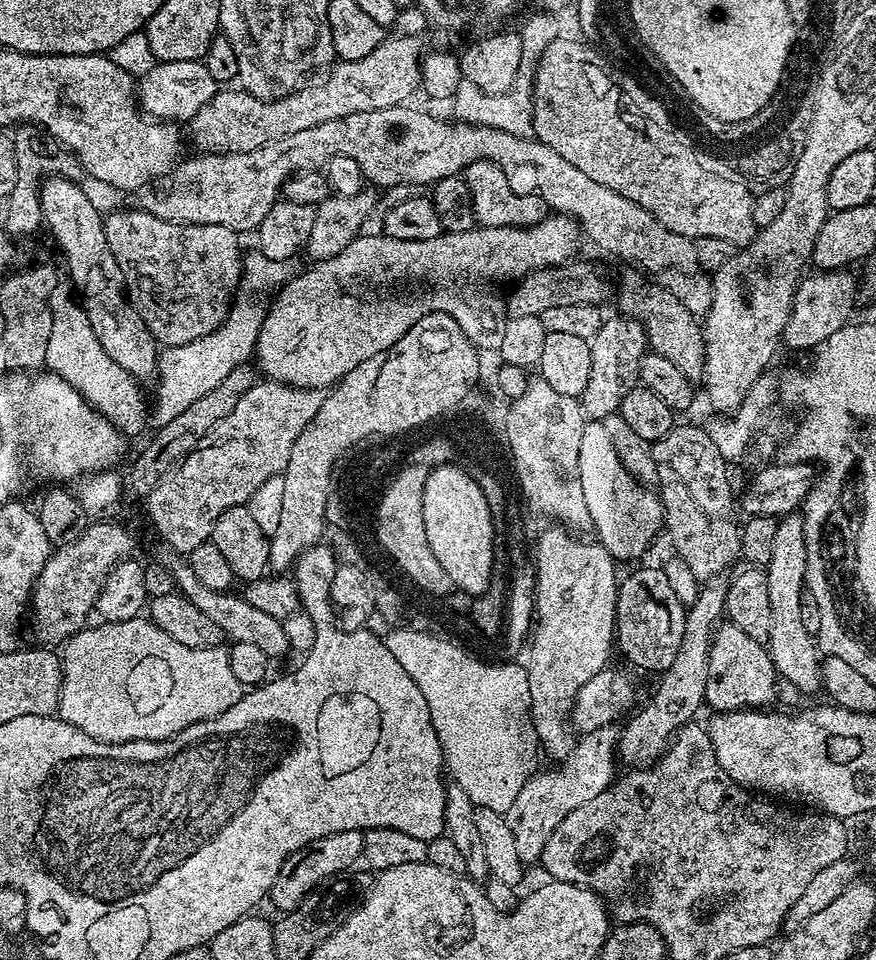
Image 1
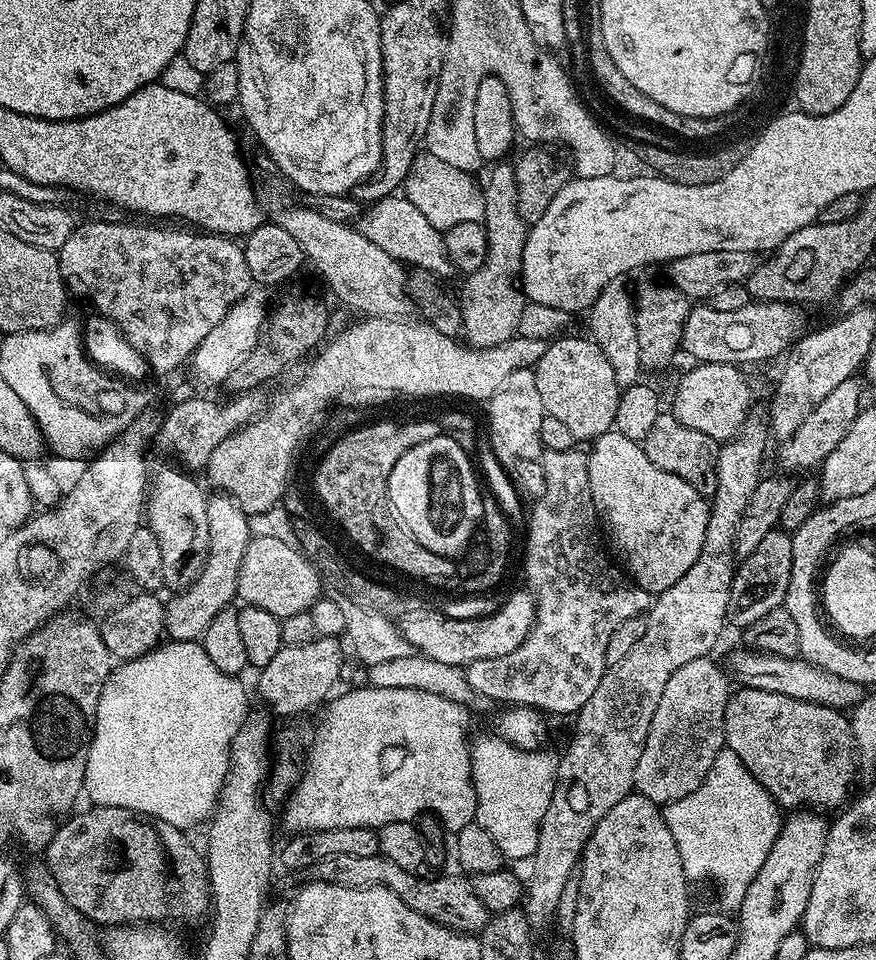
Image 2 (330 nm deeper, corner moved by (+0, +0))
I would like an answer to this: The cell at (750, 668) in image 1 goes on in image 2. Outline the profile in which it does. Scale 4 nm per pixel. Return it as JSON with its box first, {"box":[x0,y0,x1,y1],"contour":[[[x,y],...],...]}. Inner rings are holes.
{"box":[724,686,858,810],"contour":[[[740,686],[729,695],[724,715],[724,743],[727,751],[742,758],[746,770],[758,778],[784,810],[800,810],[805,806],[816,810],[839,809],[849,799],[848,791],[858,773],[856,747],[847,715],[835,708],[770,690]]]}

